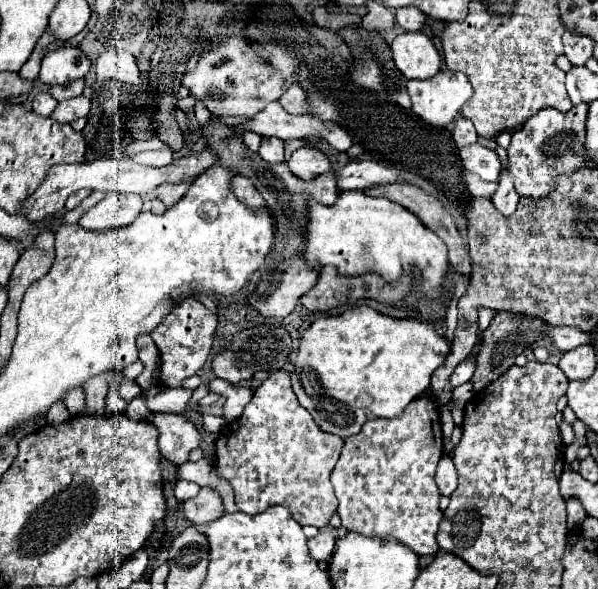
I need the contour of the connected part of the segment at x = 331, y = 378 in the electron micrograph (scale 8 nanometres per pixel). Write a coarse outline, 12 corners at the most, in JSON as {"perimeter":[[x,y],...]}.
{"perimeter":[[369,306],[317,318],[293,390],[349,438],[425,394],[451,342]]}

